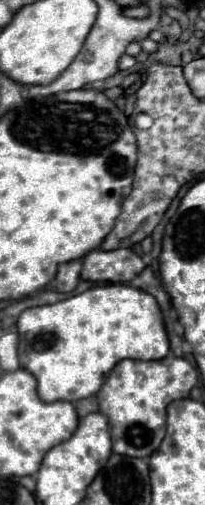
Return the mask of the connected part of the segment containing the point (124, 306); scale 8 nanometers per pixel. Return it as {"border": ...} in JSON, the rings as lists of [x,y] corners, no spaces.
{"border":[[[103,284],[85,290],[83,294],[71,296],[67,300],[37,306],[21,312],[17,320],[19,330],[19,362],[21,368],[31,372],[37,378],[37,394],[43,402],[67,400],[75,402],[81,398],[93,396],[105,382],[111,368],[125,360],[161,360],[169,352],[169,338],[163,326],[163,316],[157,306],[157,300],[127,284]]]}

